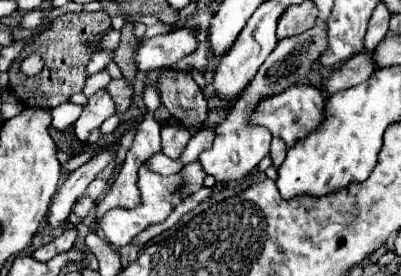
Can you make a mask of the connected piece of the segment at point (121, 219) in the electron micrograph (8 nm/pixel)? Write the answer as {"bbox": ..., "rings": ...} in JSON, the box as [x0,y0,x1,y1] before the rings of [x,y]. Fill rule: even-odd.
{"bbox":[99,161,205,247],"rings":[[[195,161],[195,163],[189,163],[185,169],[181,169],[177,175],[162,176],[149,171],[145,165],[139,169],[139,181],[137,181],[137,187],[141,191],[141,201],[135,209],[111,209],[107,211],[107,215],[99,221],[105,237],[109,239],[111,245],[115,247],[123,247],[123,245],[129,245],[131,239],[141,233],[145,227],[153,225],[153,223],[161,223],[165,221],[171,211],[181,205],[187,197],[191,197],[193,193],[197,193],[201,187],[203,187],[203,179],[205,179],[205,173],[201,169],[201,163]]]}

